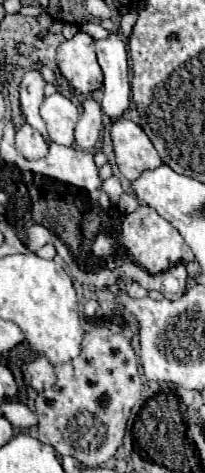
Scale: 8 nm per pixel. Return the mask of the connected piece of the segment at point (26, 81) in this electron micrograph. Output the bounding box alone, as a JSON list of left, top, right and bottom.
[20,69,48,139]

